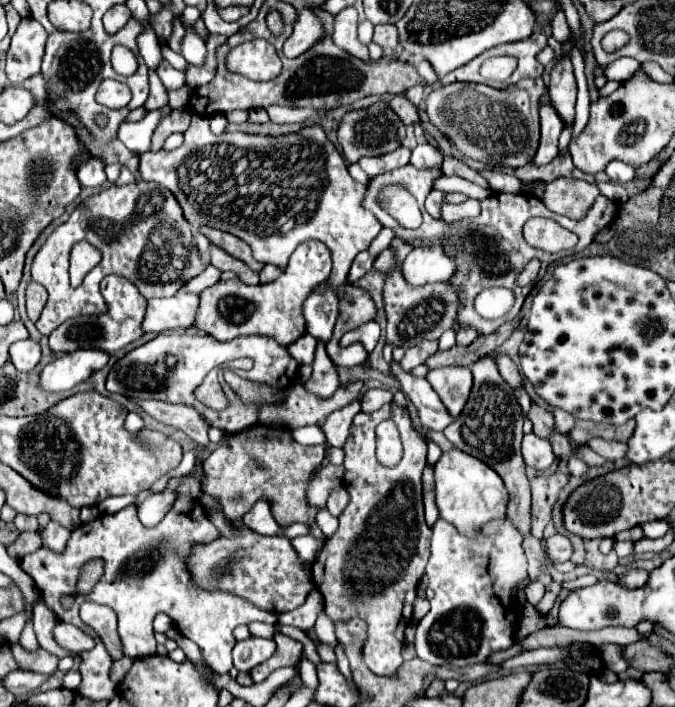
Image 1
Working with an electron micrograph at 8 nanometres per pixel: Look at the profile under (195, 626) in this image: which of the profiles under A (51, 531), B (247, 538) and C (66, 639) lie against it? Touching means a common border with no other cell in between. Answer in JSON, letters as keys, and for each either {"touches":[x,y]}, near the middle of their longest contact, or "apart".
{"A":{"touches":[61,551]},"B":{"touches":[219,589]},"C":{"touches":[76,627]}}

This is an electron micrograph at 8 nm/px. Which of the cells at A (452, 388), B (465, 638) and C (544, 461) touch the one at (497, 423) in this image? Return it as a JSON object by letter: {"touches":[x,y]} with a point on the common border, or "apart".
{"A":{"touches":[469,391]},"B":{"touches":[515,526]},"C":{"touches":[522,454]}}

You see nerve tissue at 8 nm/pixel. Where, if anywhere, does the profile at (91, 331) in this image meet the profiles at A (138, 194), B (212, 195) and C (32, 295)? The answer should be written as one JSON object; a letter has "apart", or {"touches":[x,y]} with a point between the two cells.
{"A":{"touches":[104,300]},"B":"apart","C":"apart"}

